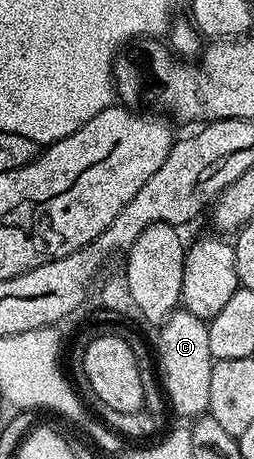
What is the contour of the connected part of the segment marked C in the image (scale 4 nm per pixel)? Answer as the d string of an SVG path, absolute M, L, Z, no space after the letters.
M179 308L166 317L159 330L162 331L158 334L156 371L169 409L187 420L205 415L210 409L208 388L212 385L212 368L216 361L208 348L207 323Z

